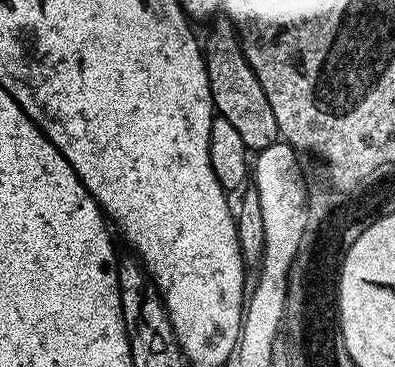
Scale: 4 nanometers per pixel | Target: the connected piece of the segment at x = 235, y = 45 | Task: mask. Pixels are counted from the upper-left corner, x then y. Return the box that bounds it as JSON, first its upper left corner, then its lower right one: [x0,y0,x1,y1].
[203,16,279,152]

